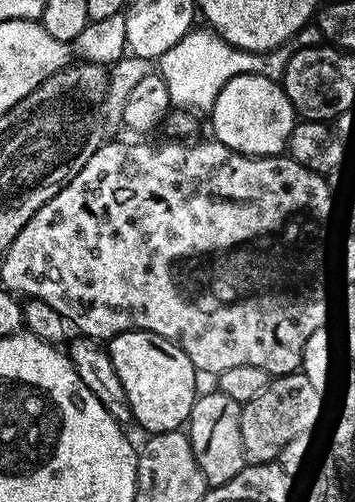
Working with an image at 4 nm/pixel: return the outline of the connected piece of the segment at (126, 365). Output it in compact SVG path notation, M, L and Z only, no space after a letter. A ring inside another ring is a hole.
M122 331L107 340L106 350L108 360L112 362L112 369L118 382L120 382L123 402L126 407L132 410L132 415L136 418L137 425L145 427L145 432L148 433L175 428L177 426L176 418L179 415L181 418L182 415L180 402L184 399L184 367L186 368L186 360L176 350L174 344L149 331Z

